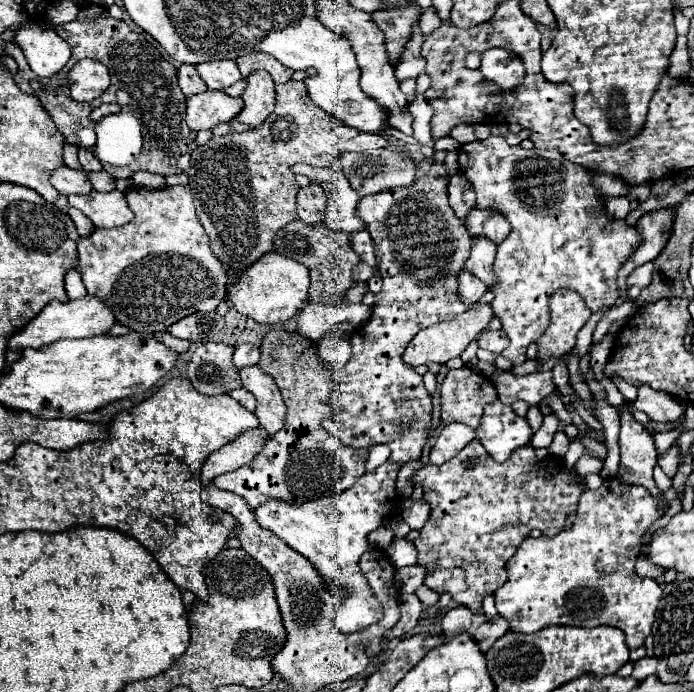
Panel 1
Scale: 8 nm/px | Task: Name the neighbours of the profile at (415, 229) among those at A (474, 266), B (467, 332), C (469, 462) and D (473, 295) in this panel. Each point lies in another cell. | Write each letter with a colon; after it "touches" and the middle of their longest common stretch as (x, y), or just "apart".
A: touches (468, 252)
B: touches (422, 329)
C: touches (423, 446)
D: touches (458, 292)

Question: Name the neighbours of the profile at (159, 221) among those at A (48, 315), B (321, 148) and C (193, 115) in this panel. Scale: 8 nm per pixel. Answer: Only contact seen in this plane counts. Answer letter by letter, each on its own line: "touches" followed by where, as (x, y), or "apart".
A: touches (105, 305)
B: touches (207, 235)
C: apart

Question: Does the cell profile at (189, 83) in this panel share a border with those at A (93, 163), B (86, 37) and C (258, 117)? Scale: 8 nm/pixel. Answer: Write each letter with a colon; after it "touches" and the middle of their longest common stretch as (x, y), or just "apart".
A: apart
B: touches (179, 84)
C: apart

